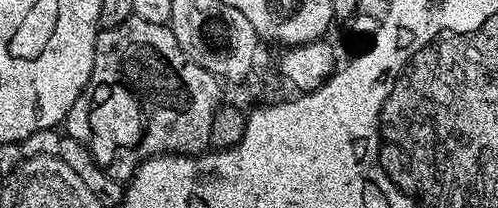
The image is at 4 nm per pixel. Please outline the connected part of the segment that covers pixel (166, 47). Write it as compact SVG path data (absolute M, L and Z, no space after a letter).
M132 16L128 17L120 27L101 29L98 32L95 39L95 59L93 60L91 79L87 83L83 96L75 103L73 113L77 115L80 113L89 113L89 137L87 136L89 152L92 153L95 163L99 163L99 167L103 172L111 175L116 181L125 183L128 182L129 178L133 176L134 171L148 157L160 157L162 155L200 155L206 152L210 148L211 123L215 119L215 111L223 103L221 88L223 88L223 85L218 78L207 72L203 67L196 65L185 54L183 47L179 47L179 39L175 39L175 35L170 31L168 25L147 23L147 19L139 19Z

